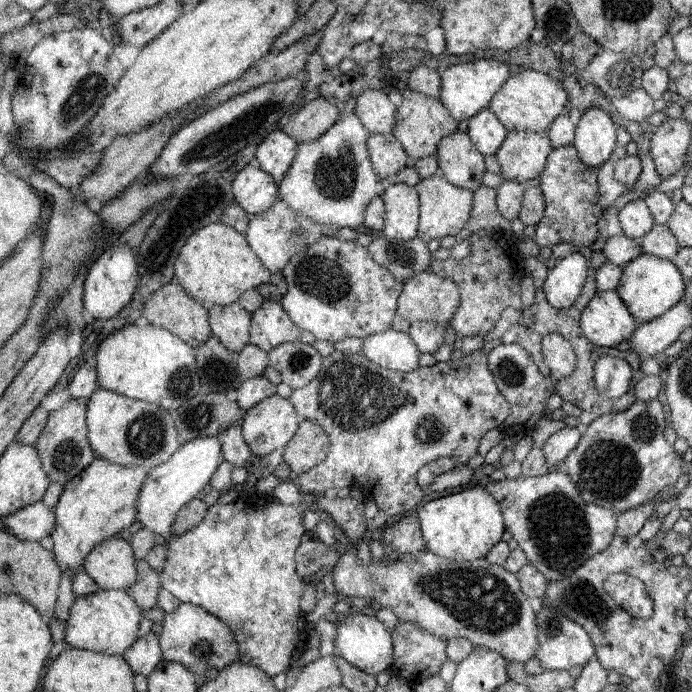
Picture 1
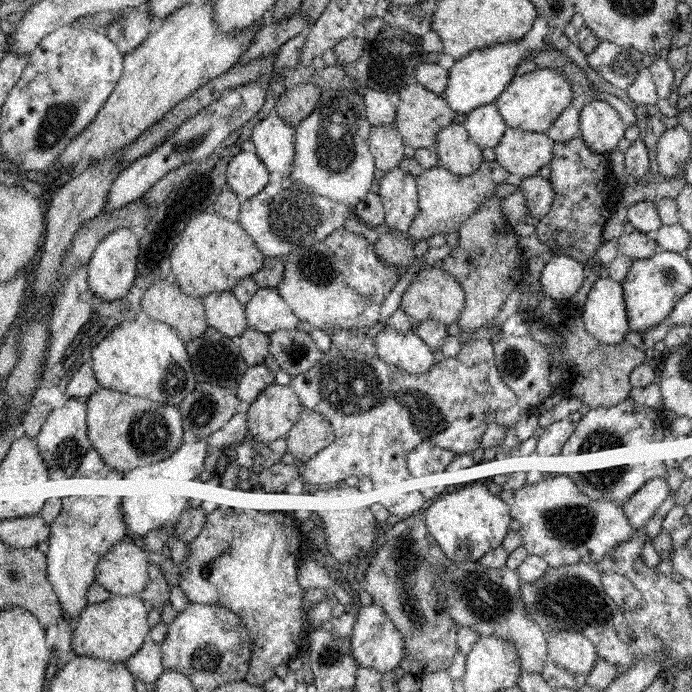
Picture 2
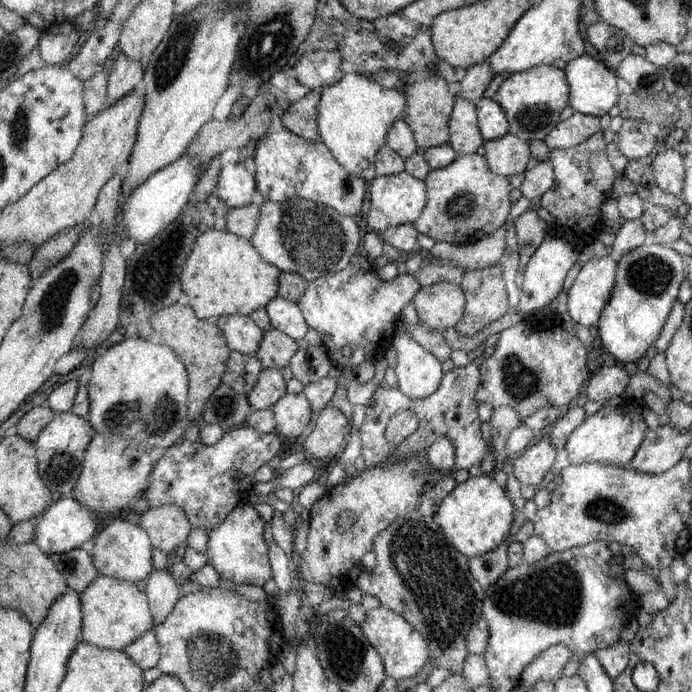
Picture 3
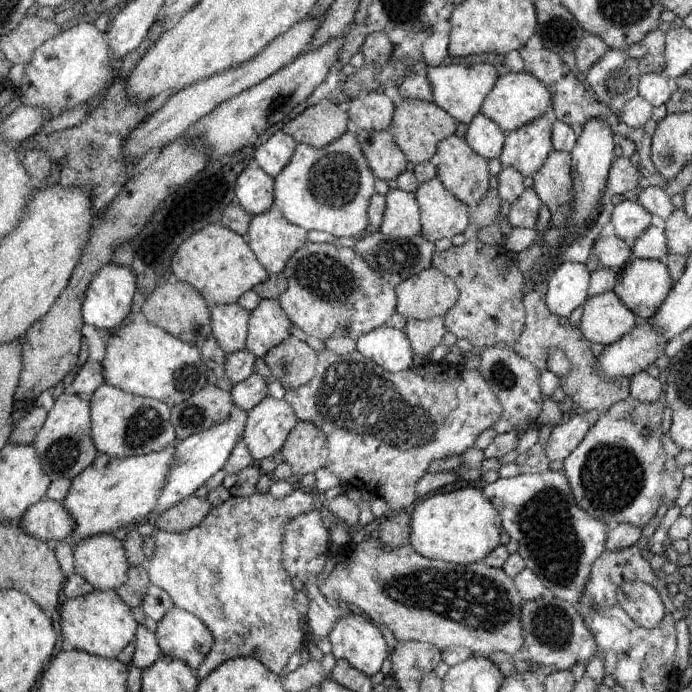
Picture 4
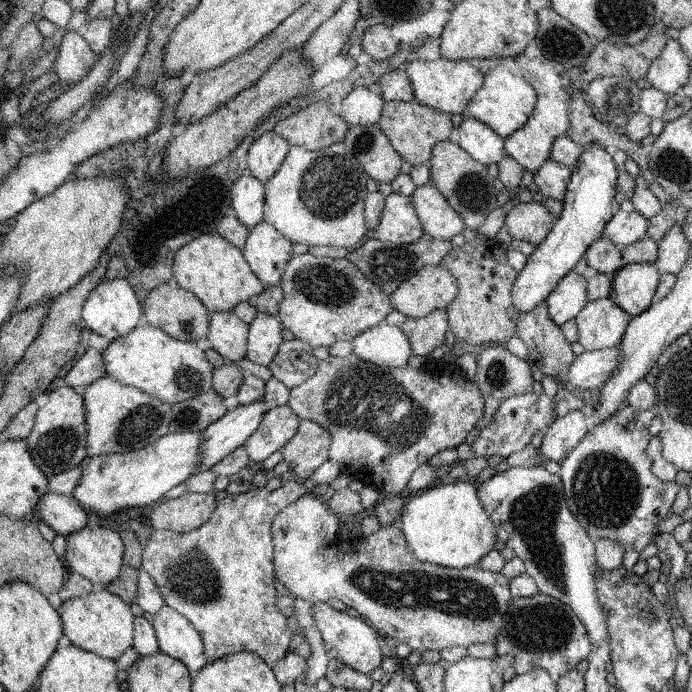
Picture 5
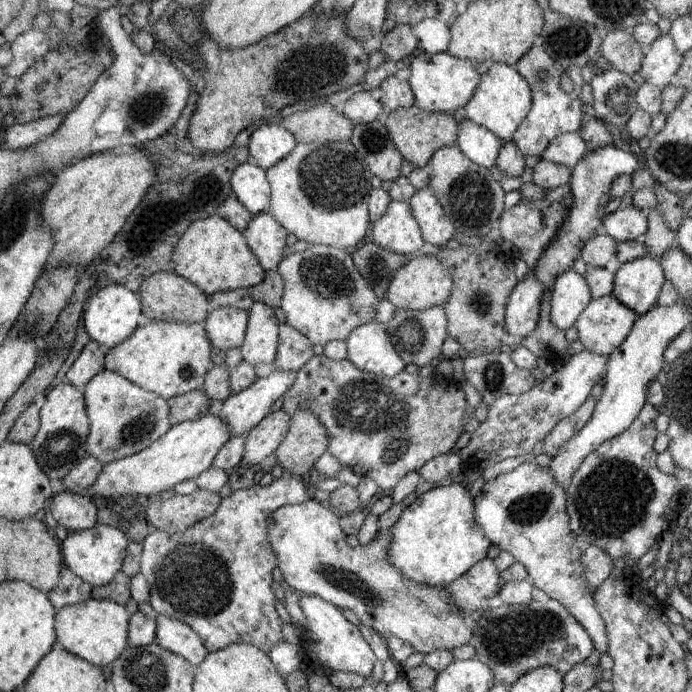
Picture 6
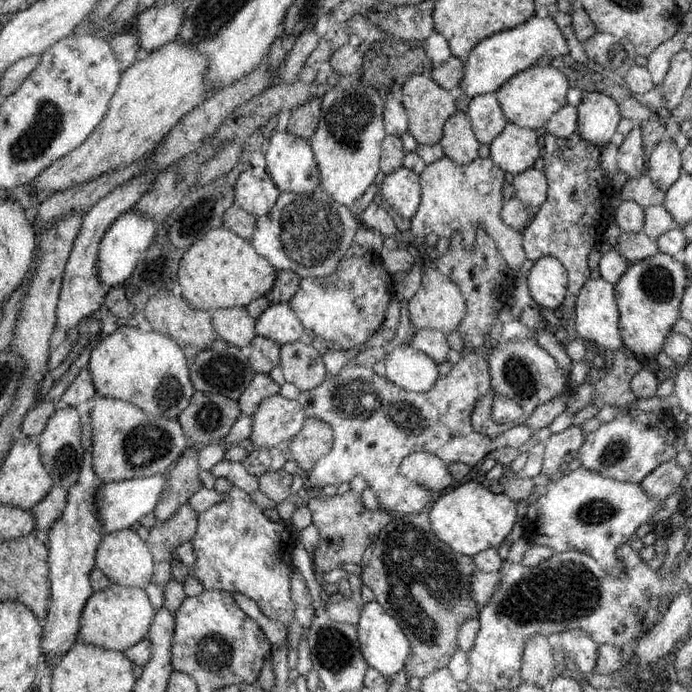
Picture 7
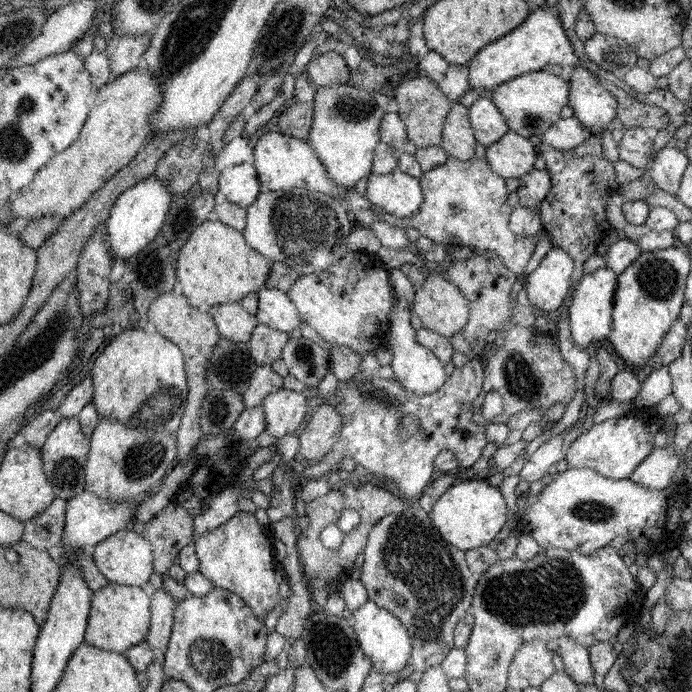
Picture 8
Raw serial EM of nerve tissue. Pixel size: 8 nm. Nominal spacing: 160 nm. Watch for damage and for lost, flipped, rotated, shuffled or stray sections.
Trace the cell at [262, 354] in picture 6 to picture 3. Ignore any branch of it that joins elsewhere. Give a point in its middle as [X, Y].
[287, 317]

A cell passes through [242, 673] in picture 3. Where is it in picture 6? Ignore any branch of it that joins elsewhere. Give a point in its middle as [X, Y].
[174, 635]

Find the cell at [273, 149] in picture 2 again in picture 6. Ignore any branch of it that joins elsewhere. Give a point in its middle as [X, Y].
[271, 144]

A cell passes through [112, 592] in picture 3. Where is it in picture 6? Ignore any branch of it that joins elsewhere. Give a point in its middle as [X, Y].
[96, 630]

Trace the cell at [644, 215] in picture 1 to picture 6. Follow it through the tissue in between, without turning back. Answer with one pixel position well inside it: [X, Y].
[623, 225]

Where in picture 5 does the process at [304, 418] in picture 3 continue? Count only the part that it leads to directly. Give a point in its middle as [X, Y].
[281, 423]

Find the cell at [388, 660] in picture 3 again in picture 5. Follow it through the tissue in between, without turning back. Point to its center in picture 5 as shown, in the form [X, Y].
[352, 640]

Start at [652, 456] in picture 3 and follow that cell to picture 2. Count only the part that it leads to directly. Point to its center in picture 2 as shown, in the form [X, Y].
[640, 509]

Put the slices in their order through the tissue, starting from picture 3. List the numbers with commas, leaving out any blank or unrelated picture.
3, 8, 7, 2, 1, 4, 5, 6

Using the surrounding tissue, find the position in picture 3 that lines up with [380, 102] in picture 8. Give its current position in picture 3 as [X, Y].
[387, 104]

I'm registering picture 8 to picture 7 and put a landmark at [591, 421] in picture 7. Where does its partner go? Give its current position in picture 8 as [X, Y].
[579, 423]

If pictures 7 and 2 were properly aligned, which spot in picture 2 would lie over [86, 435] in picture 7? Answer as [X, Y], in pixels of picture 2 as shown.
[86, 432]

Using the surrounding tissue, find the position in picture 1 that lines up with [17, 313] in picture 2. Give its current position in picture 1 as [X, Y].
[15, 316]

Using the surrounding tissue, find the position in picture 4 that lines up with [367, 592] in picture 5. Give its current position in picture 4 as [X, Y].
[366, 595]

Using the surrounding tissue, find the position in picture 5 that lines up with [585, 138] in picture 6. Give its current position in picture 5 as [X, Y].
[585, 144]

